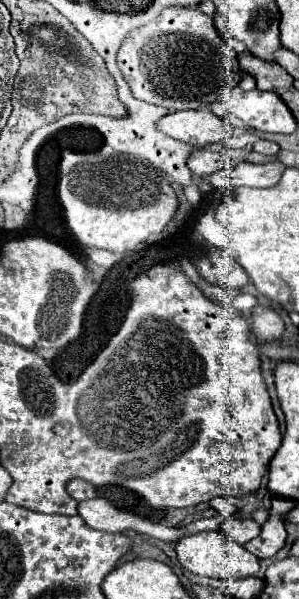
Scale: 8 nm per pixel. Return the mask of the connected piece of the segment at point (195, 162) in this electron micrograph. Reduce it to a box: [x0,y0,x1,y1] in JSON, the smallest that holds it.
[188,148,222,176]

